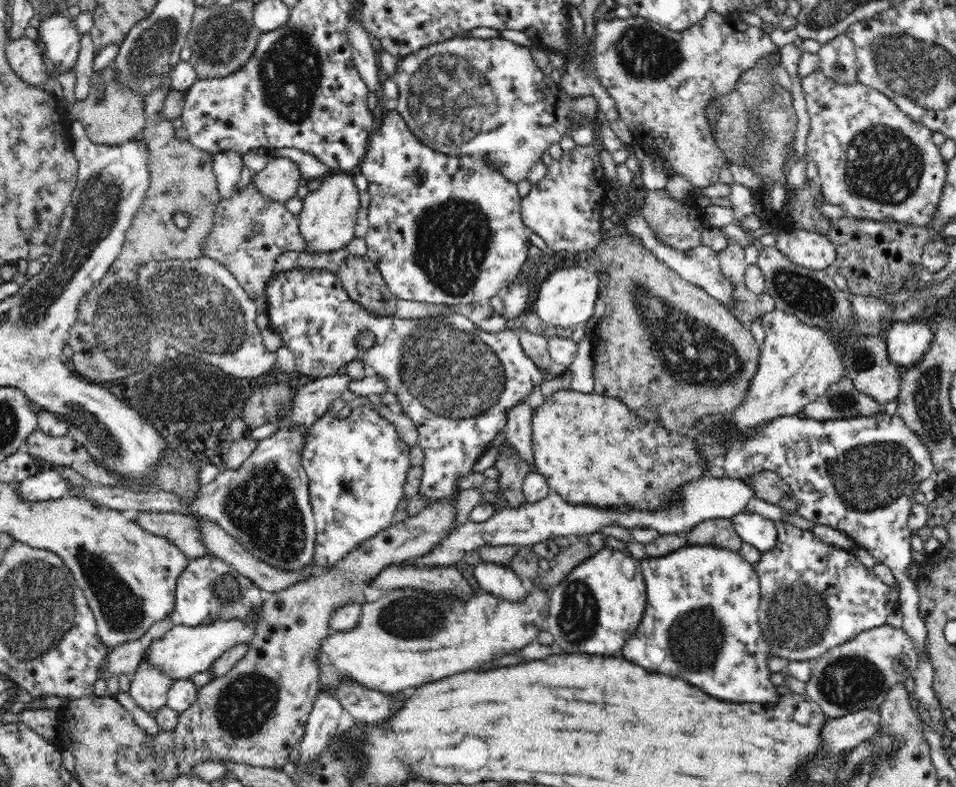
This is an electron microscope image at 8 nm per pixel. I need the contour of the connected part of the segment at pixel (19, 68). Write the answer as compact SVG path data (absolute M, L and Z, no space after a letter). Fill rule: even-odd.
M24 36L8 41L5 49L12 70L26 84L42 88L49 76L37 41Z

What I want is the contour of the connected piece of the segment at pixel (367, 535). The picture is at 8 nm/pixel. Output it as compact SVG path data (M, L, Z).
M371 405L354 409L344 420L338 420L332 412L328 412L307 428L301 463L310 480L309 493L317 530L314 564L324 568L332 567L352 548L360 546L393 524L392 516L404 497L404 484L412 467L410 447L400 439L396 427L377 414Z

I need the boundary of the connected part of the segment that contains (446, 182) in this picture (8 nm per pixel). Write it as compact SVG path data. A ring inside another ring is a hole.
M392 107L390 112L382 118L381 125L372 132L370 144L368 144L364 158L359 164L358 172L368 179L367 191L371 199L368 207L369 229L365 236L367 255L375 263L381 272L388 290L399 300L414 301L419 303L437 304L472 304L487 302L492 296L501 295L504 288L508 288L519 275L521 266L528 261L528 238L526 238L526 226L521 219L521 200L516 184L508 180L497 169L495 164L488 164L486 156L450 156L443 152L436 152L420 143L407 127L404 119Z

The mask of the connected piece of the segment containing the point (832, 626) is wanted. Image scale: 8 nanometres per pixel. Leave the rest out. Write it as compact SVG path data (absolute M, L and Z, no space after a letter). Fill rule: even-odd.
M777 520L775 521L777 528L777 543L772 547L771 551L764 551L761 554L760 560L755 563L755 571L759 576L760 585L760 606L759 606L759 618L760 627L762 627L764 633L764 639L766 643L770 645L772 654L782 658L787 658L789 661L812 661L821 657L827 650L844 644L848 640L856 638L861 632L870 630L886 624L888 616L897 612L901 606L899 601L899 585L895 584L894 587L886 585L871 569L863 566L858 560L858 557L851 552L851 550L836 548L826 543L820 542L820 539L816 538L816 535L808 530L802 530L788 522Z

